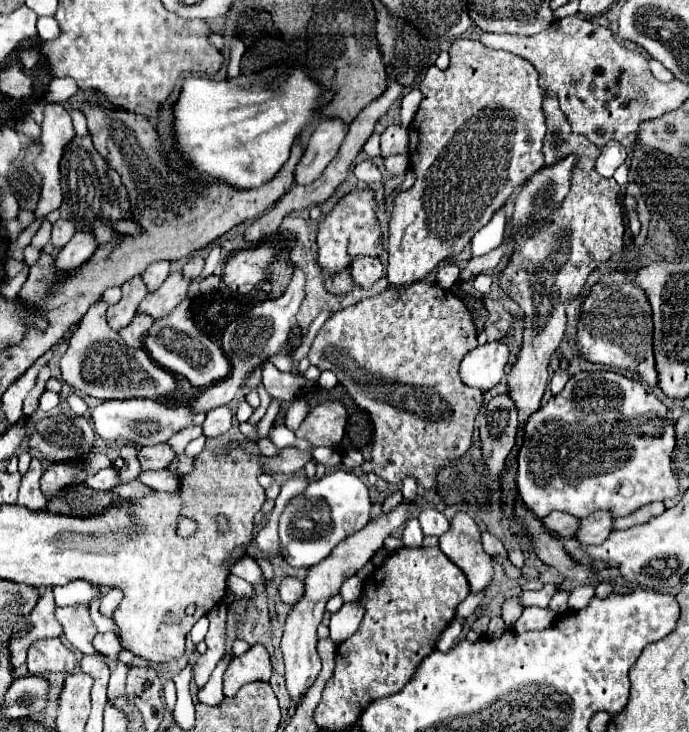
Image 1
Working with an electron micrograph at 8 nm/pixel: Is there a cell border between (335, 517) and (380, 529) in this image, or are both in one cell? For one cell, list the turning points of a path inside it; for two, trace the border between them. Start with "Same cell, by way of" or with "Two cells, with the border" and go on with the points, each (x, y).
Two cells, with the border (308, 569), (326, 560), (343, 540), (352, 536), (355, 532), (360, 532), (371, 521)

